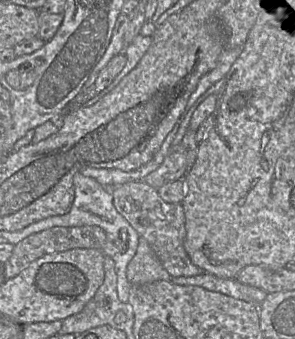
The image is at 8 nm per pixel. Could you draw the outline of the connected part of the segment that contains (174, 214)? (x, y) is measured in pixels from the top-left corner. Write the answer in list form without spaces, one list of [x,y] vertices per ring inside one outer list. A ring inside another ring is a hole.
[[[130,181],[113,190],[113,204],[129,224],[149,243],[171,277],[189,277],[204,273],[189,258],[184,241],[186,237],[185,213],[181,203],[165,202],[158,190],[143,181]]]

